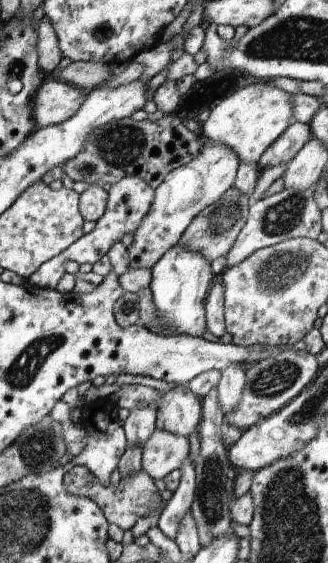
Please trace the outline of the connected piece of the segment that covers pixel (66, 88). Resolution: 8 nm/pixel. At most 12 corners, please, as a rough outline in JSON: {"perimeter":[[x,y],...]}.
{"perimeter":[[46,81],[34,96],[42,129],[70,119],[87,93]]}

